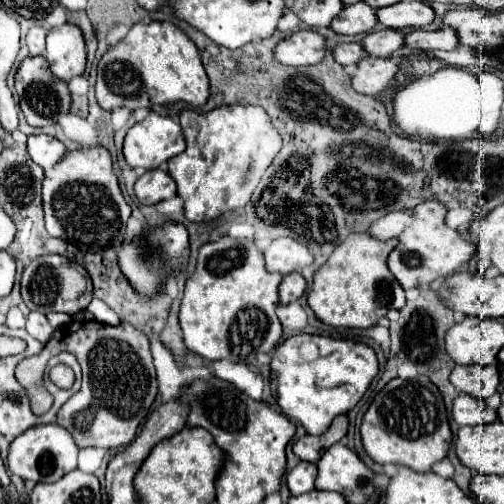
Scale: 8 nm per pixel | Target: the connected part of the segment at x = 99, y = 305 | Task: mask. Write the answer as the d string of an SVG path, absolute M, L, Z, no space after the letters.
M92 299L88 311L94 315L96 321L102 321L102 323L108 323L108 325L118 325L120 323L118 315L106 303L102 303L100 299Z

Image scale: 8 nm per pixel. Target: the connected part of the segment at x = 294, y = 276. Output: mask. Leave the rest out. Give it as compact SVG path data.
M290 273L280 283L280 301L286 305L294 299L298 299L306 291L306 279L302 273Z

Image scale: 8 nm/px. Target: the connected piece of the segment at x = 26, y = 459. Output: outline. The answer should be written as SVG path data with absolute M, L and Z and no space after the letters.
M48 423L48 425L38 425L38 427L30 427L26 429L22 435L18 435L8 449L8 469L22 477L24 481L30 479L34 483L54 483L60 477L64 477L66 473L76 469L76 457L78 457L78 447L72 439L72 435L56 425L56 423Z

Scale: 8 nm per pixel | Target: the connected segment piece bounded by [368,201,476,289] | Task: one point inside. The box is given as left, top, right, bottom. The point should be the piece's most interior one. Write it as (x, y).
(427, 250)

